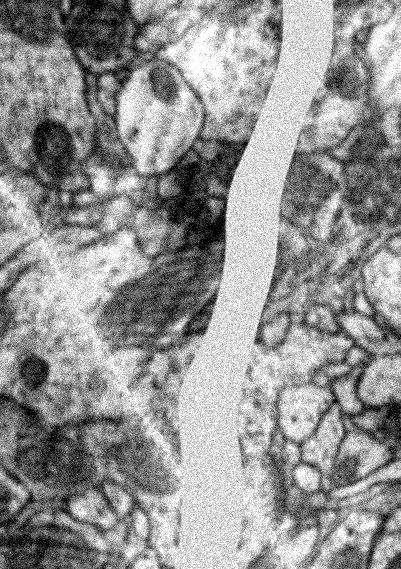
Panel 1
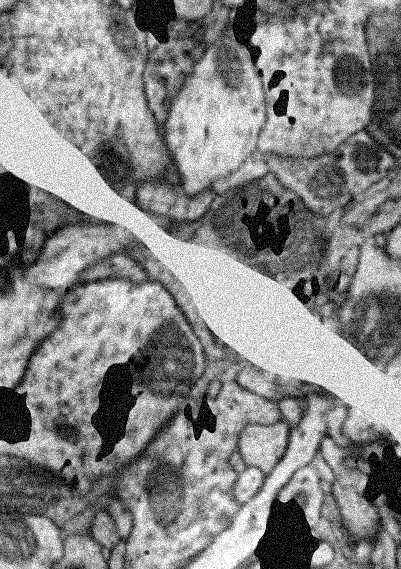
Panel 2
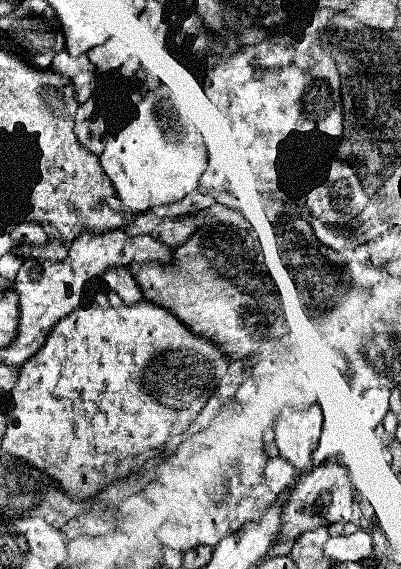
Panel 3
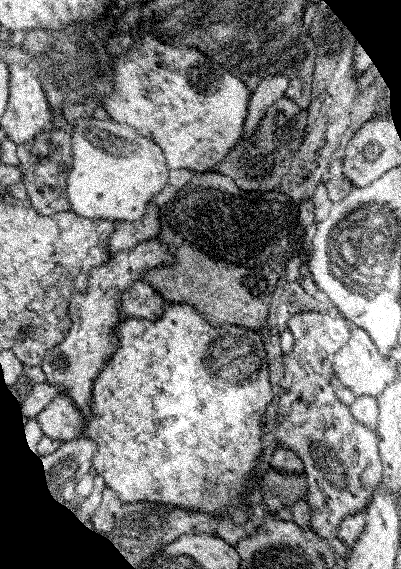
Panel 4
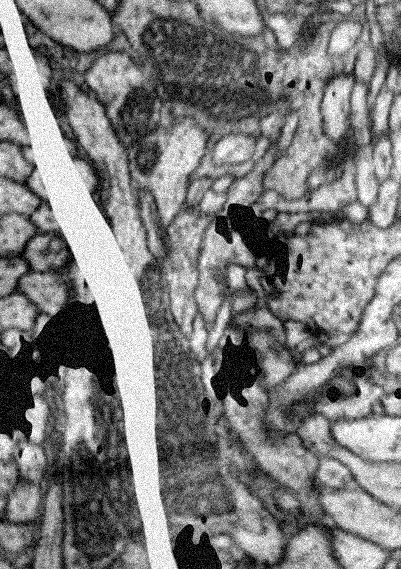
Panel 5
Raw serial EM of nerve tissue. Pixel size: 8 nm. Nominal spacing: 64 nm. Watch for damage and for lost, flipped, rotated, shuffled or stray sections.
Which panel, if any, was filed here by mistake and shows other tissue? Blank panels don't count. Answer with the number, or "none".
5

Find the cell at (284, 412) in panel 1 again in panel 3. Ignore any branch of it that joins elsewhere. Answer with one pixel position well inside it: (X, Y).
(298, 435)

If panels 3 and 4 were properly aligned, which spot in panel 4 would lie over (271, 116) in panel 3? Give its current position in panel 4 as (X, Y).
(174, 106)

